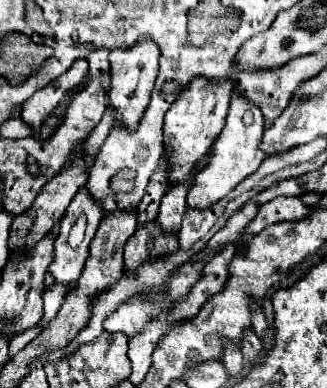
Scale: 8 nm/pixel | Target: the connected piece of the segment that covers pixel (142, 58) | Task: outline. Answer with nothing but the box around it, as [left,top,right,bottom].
[108,39,160,131]

